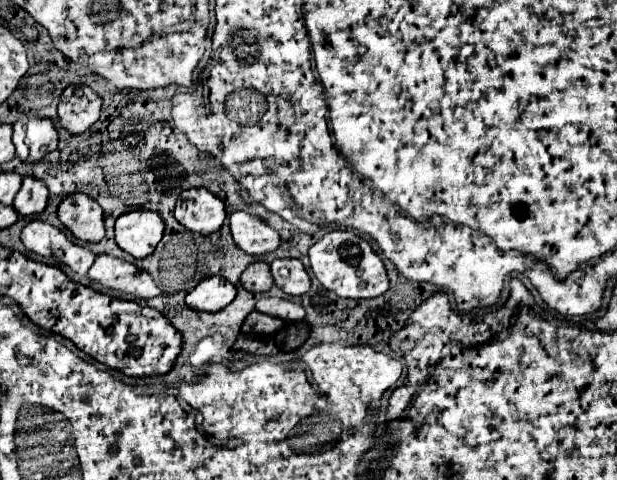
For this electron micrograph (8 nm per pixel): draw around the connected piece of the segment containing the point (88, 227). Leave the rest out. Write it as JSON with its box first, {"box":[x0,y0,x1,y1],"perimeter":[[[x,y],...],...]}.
{"box":[57,194,105,242],"perimeter":[[[71,194],[59,204],[57,218],[61,224],[83,242],[101,242],[105,236],[103,210],[99,204],[83,194]]]}

